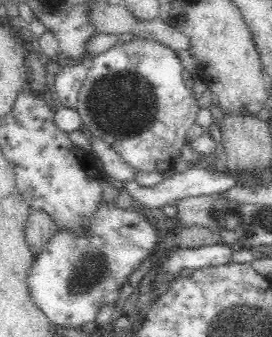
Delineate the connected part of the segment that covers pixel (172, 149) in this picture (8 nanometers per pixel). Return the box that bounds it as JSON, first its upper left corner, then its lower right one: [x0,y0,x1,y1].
[75,36,199,172]

